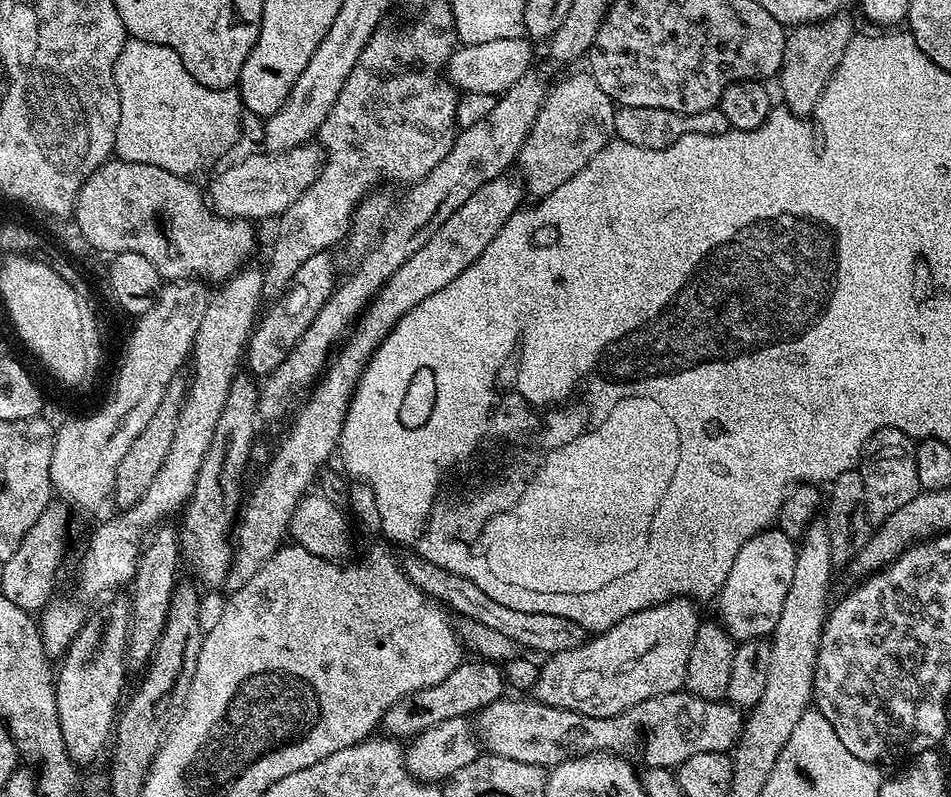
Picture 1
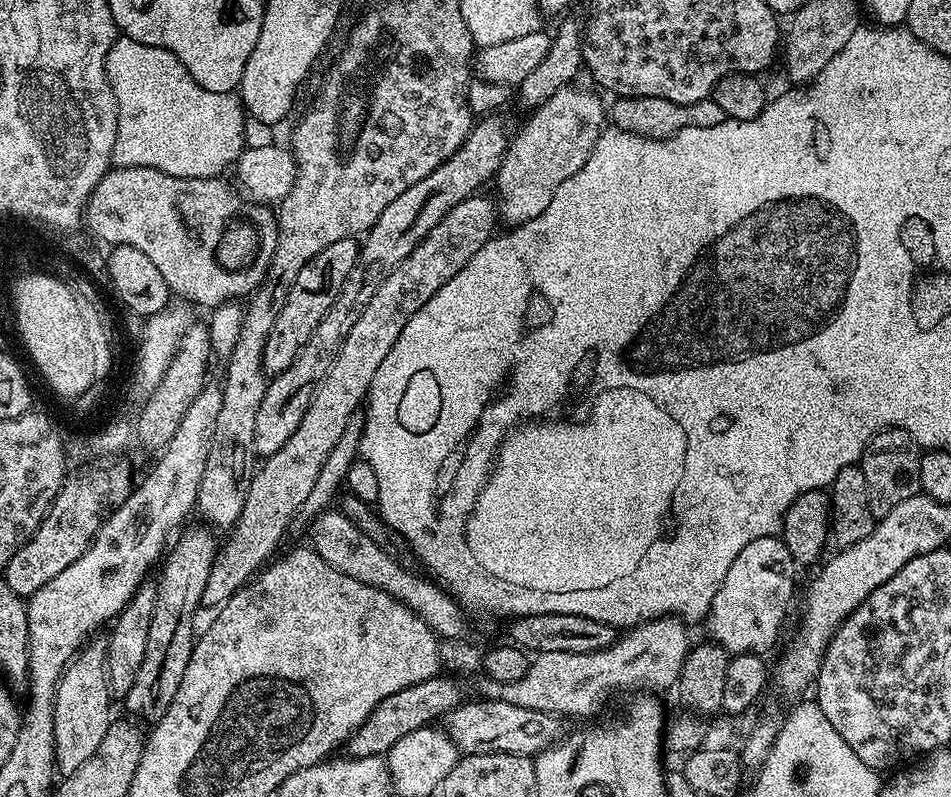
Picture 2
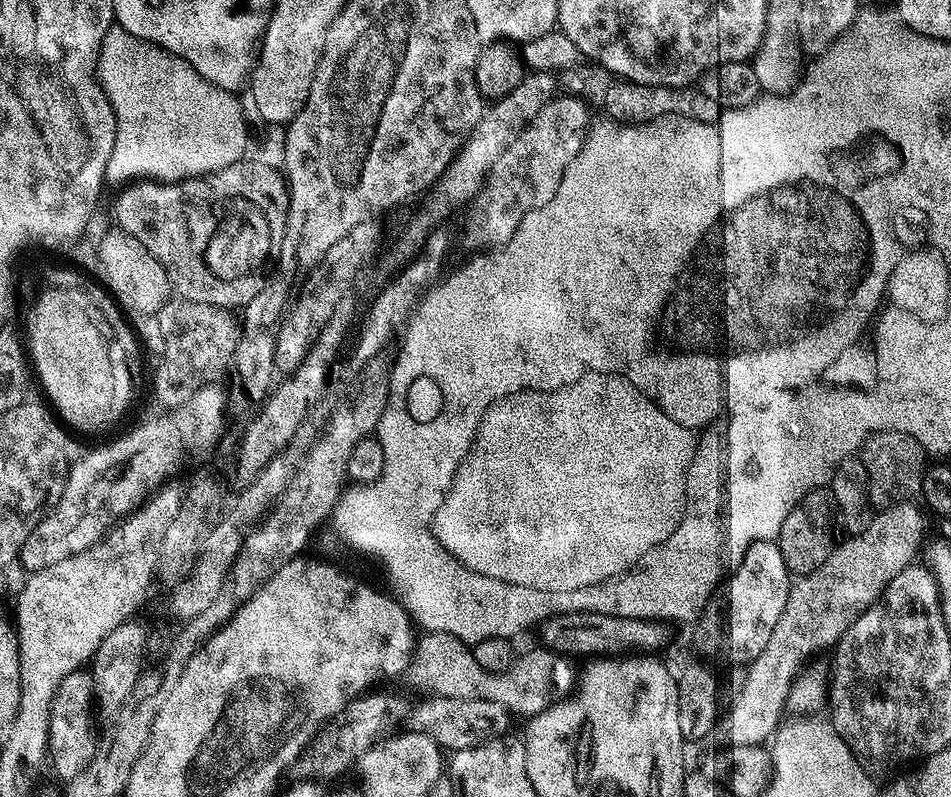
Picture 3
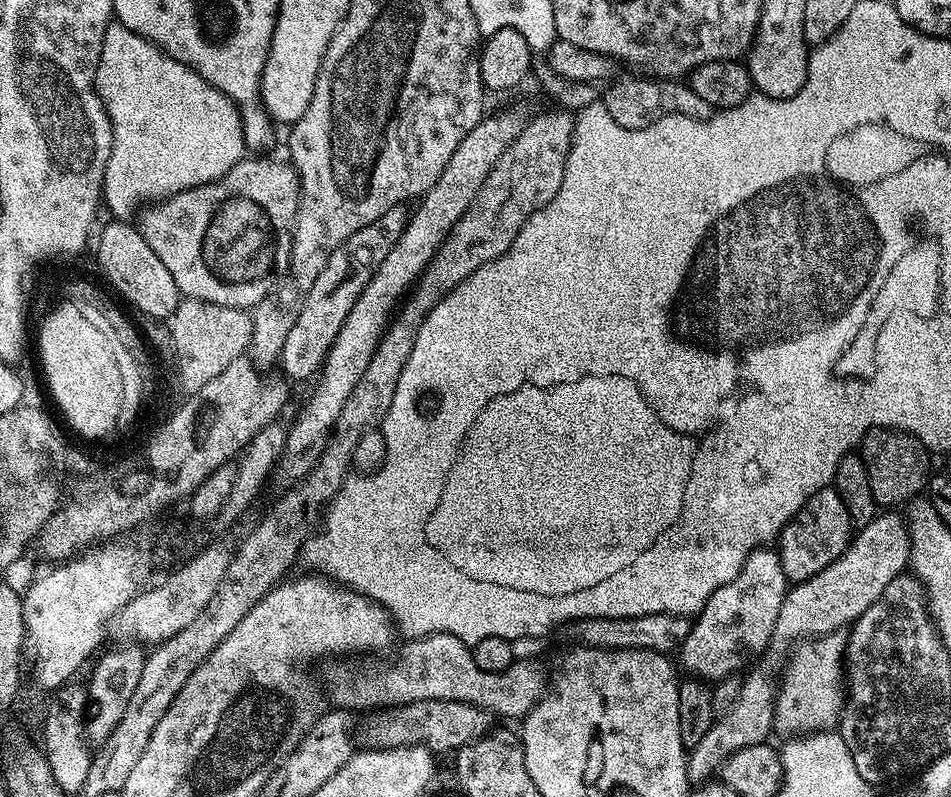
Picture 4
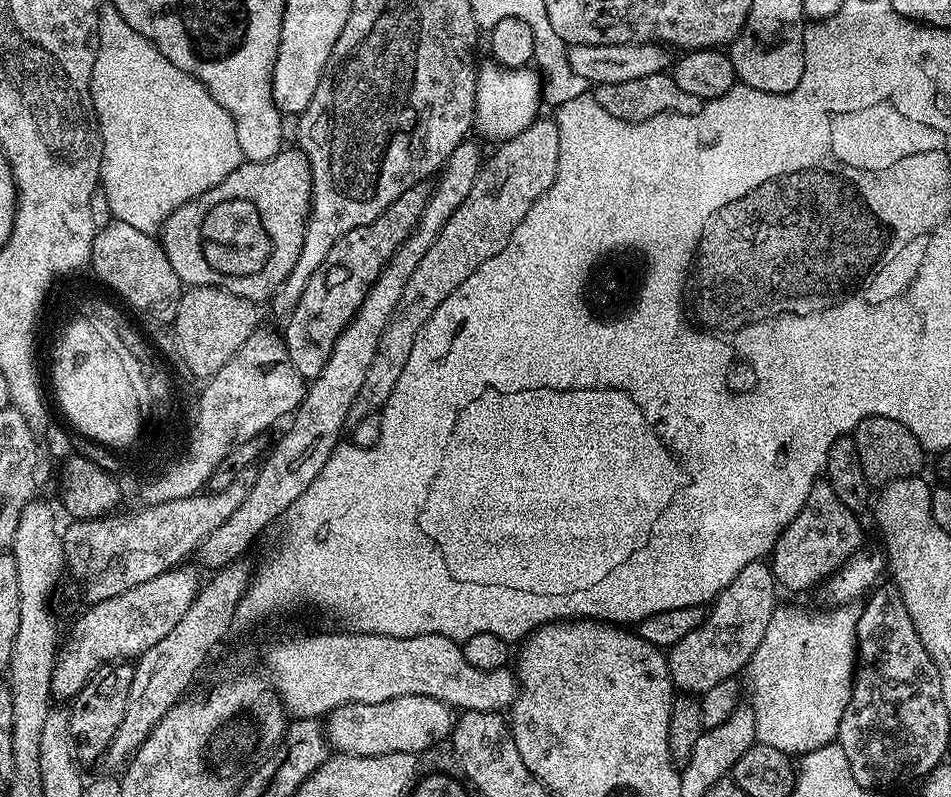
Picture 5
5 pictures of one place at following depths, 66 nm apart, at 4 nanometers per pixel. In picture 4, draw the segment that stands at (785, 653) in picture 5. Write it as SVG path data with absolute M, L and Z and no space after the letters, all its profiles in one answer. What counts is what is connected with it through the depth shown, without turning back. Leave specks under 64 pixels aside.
M832 632L805 644L808 645L801 652L791 653L778 680L776 709L772 715L777 733L807 734L831 729L837 723L842 708L842 673L846 668L845 633Z

